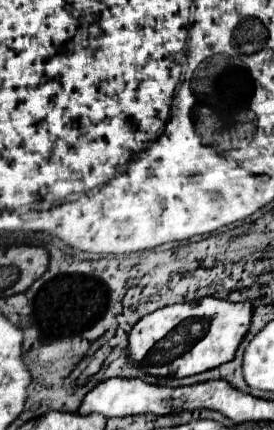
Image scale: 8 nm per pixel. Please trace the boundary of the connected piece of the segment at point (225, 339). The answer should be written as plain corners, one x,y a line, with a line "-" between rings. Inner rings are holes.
214,297
156,309
154,313
142,317
132,327
132,331
128,335
126,357
130,363
138,365
152,377
190,377
190,375
198,375
202,371
214,369
234,357
238,343
242,341
244,333
248,331
252,309
254,307
250,303
230,303
230,301
222,301
222,299
214,299

